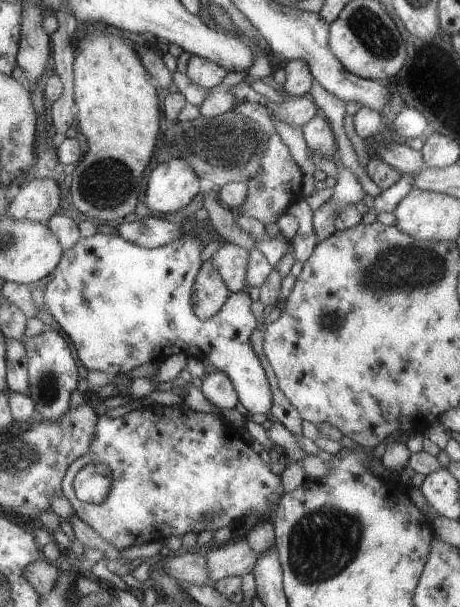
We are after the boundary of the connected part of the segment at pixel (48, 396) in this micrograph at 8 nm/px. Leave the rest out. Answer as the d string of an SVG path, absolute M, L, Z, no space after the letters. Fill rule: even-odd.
M47 327L40 335L26 338L23 344L27 355L29 396L44 420L58 419L72 407L70 396L78 383L78 363L74 361L64 335L51 327Z

